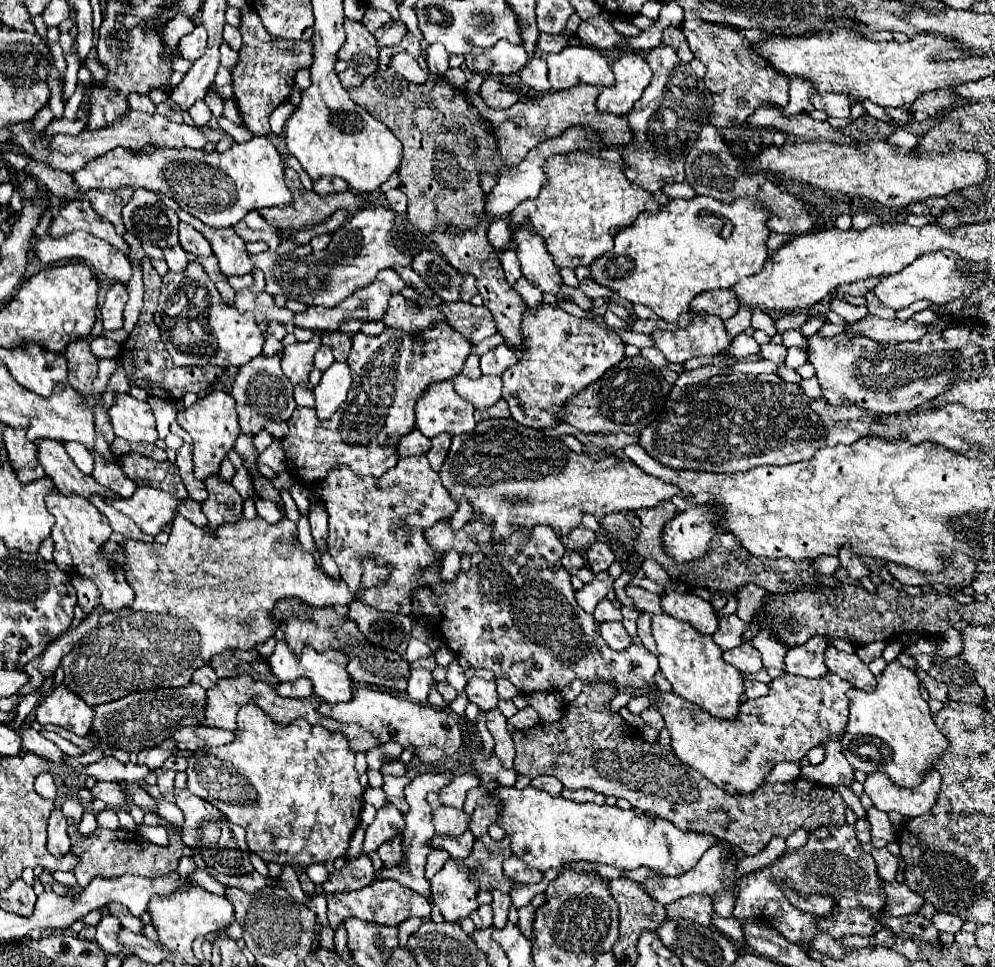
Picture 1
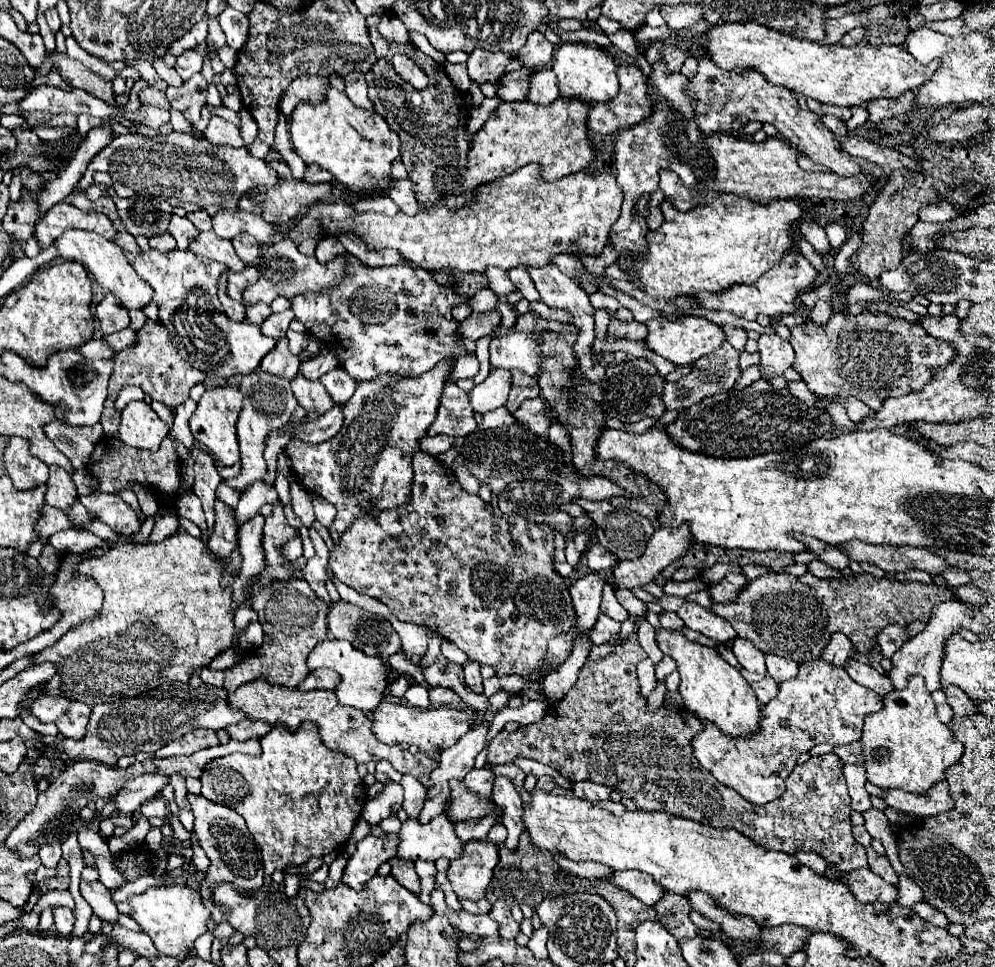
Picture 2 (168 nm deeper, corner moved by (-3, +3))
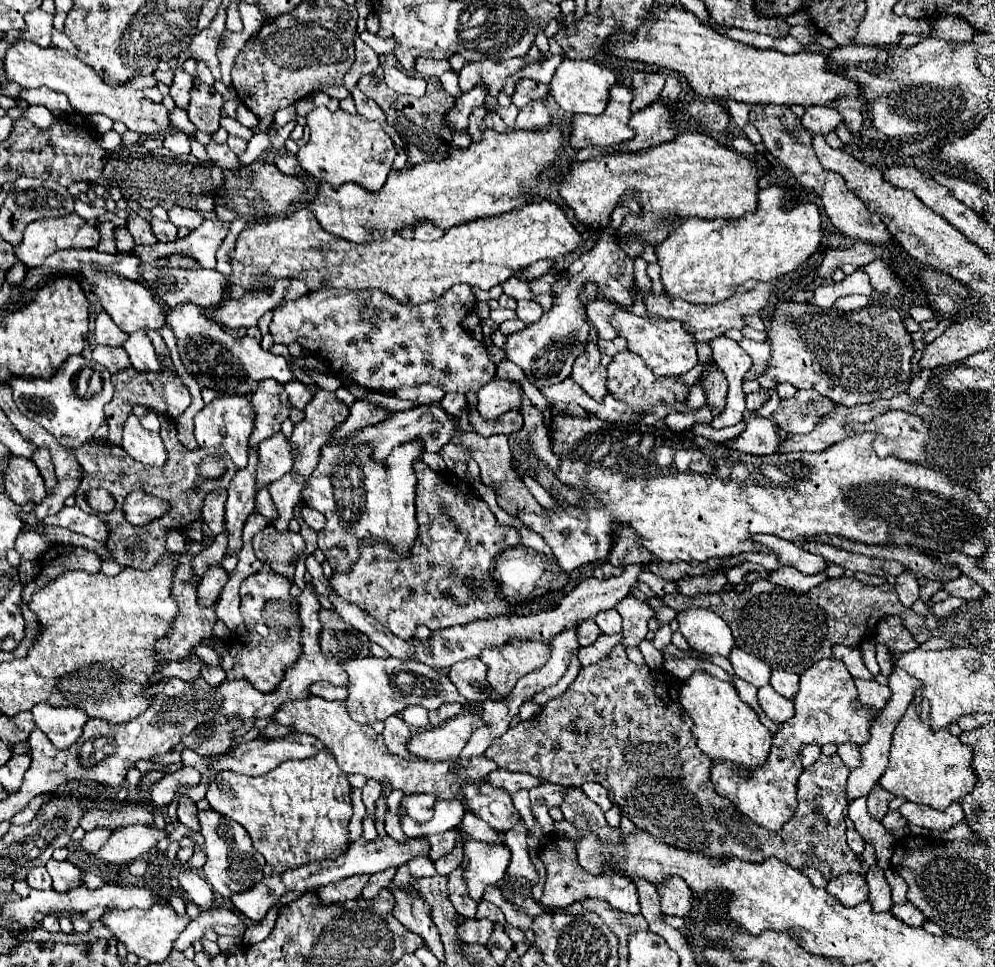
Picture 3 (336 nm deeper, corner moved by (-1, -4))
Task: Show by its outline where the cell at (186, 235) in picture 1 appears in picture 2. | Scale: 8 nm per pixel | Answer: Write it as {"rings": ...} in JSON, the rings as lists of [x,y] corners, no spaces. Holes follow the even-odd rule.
{"rings":[[[174,215],[170,219],[170,227],[168,227],[168,233],[176,239],[178,243],[178,249],[182,251],[188,251],[190,243],[194,243],[194,235],[198,235],[200,231],[186,219],[186,217],[178,217]]]}

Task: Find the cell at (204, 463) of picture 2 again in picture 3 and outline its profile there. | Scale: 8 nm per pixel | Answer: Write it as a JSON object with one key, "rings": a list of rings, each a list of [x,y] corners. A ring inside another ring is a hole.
{"rings":[[[216,490],[208,494],[204,500],[202,520],[212,528],[214,534],[224,532],[224,502],[226,502],[226,490]]]}

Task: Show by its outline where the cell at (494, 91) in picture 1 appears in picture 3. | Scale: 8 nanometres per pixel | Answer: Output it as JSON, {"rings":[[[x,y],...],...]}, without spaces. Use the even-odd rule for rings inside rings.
{"rings":[[[520,80],[516,86],[516,92],[512,96],[512,102],[522,108],[526,106],[526,102],[534,102],[534,100],[546,100],[550,94],[548,84],[536,82],[536,80]]]}

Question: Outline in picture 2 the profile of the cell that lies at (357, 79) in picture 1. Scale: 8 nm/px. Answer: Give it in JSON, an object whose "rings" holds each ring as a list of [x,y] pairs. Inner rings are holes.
{"rings":[[[350,73],[344,77],[344,83],[346,83],[346,95],[362,109],[372,109],[372,103],[368,99],[368,93],[366,93],[366,81],[364,81],[364,73]]]}

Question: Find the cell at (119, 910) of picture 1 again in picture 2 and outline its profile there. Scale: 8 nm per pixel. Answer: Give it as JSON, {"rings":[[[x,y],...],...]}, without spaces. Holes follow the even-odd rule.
{"rings":[[[82,881],[80,883],[80,893],[82,897],[90,903],[94,915],[98,915],[100,919],[108,921],[108,923],[116,923],[120,913],[116,909],[116,903],[110,895],[110,889],[106,889],[100,881],[94,881],[94,883],[86,883]]]}

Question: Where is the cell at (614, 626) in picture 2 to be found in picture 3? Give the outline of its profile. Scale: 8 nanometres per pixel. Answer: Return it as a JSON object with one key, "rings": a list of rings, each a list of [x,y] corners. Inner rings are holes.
{"rings":[[[588,620],[588,622],[582,622],[582,624],[576,628],[576,636],[578,636],[580,646],[590,646],[590,644],[596,642],[596,638],[600,636],[600,628],[596,626],[594,620]]]}

